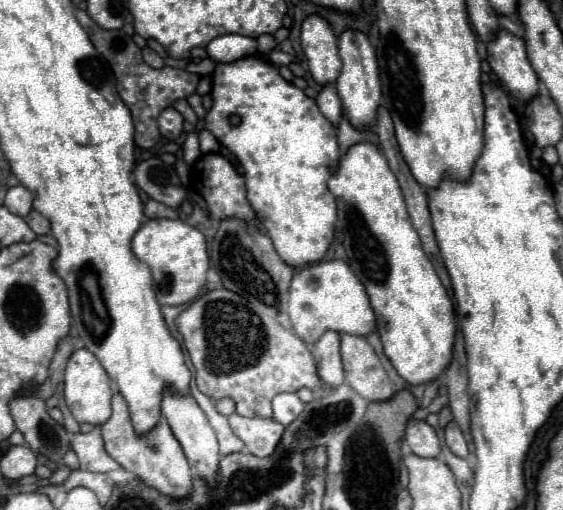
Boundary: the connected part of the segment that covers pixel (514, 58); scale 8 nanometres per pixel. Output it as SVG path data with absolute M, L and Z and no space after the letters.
M498 28L486 48L490 68L514 96L530 100L538 94L538 76L530 66L522 38Z

